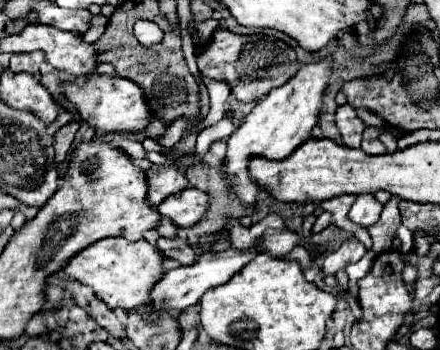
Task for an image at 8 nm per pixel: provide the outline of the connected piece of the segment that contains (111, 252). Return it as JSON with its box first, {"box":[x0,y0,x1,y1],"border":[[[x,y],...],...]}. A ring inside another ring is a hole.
{"box":[63,237,163,313],"border":[[[105,237],[91,243],[87,249],[79,251],[75,257],[67,261],[63,267],[67,277],[77,279],[83,285],[89,285],[95,295],[107,303],[107,307],[123,307],[123,309],[139,309],[141,313],[149,313],[151,297],[149,289],[163,275],[161,255],[155,247],[151,247],[145,239],[127,241],[123,237]],[[145,307],[145,309],[143,309]]]}

